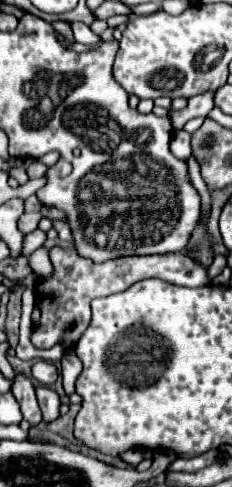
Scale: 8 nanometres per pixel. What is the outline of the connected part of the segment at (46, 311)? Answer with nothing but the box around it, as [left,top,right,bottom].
[32,248,206,350]

